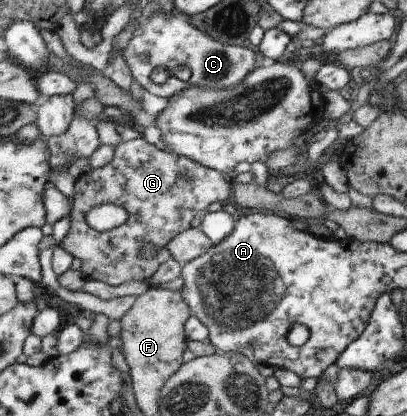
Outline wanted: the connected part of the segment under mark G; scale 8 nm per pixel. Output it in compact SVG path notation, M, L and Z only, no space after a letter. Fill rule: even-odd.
M131 135L126 142L115 148L113 160L101 168L94 168L89 173L82 174L74 184L73 210L71 211L71 225L68 233L60 243L60 247L68 252L72 258L81 261L80 271L86 279L103 281L107 284L122 285L128 281L147 280L160 269L164 261L171 257L169 245L178 234L190 230L194 217L200 211L206 211L216 201L222 205L232 198L232 182L229 176L196 162L192 158L163 150L149 144L145 139ZM102 204L114 204L128 211L129 218L125 224L114 229L99 232L87 222L86 216L91 209ZM146 245L155 248L155 254L149 258L142 257Z

